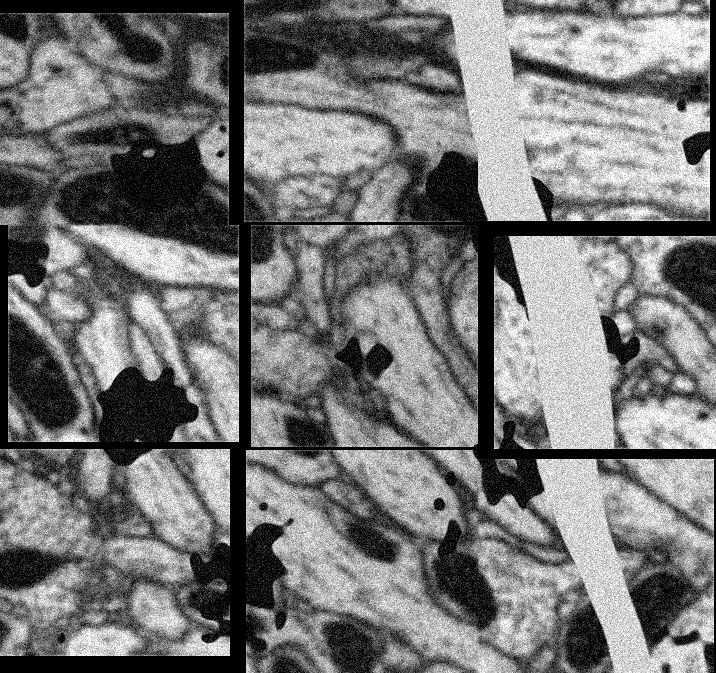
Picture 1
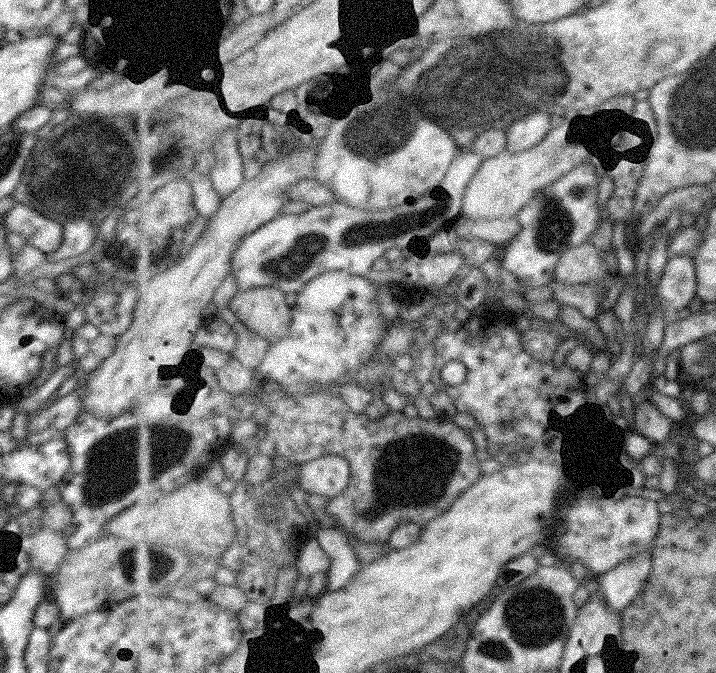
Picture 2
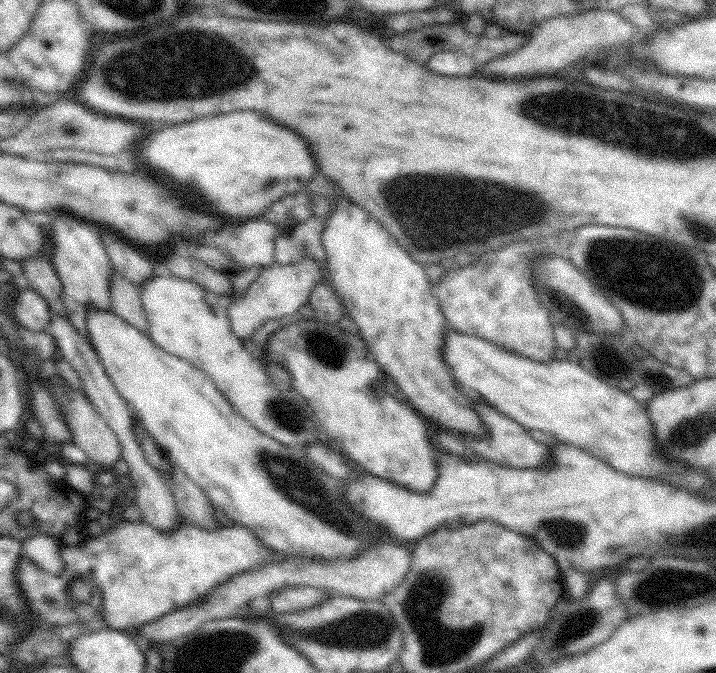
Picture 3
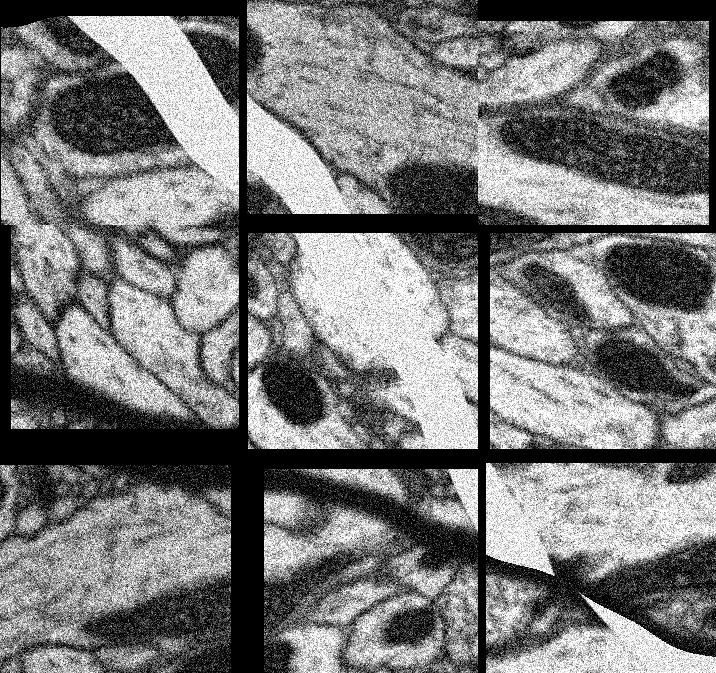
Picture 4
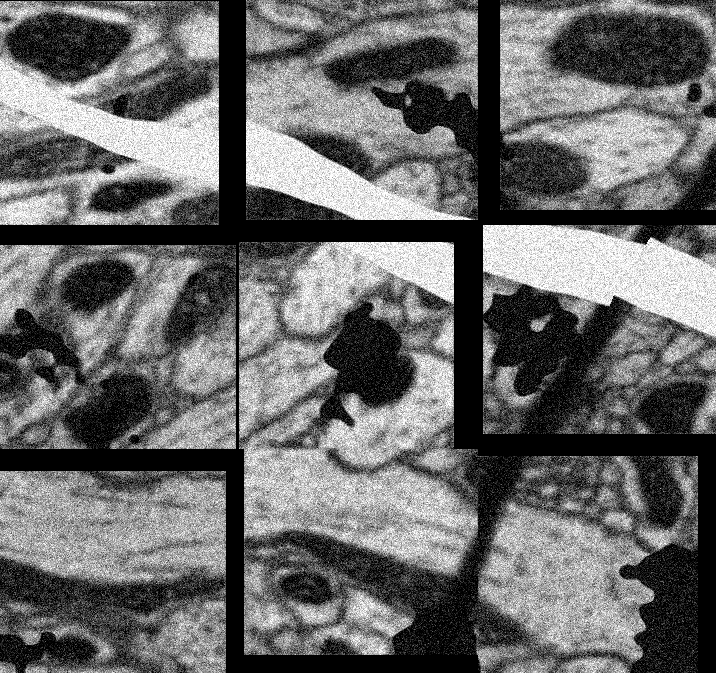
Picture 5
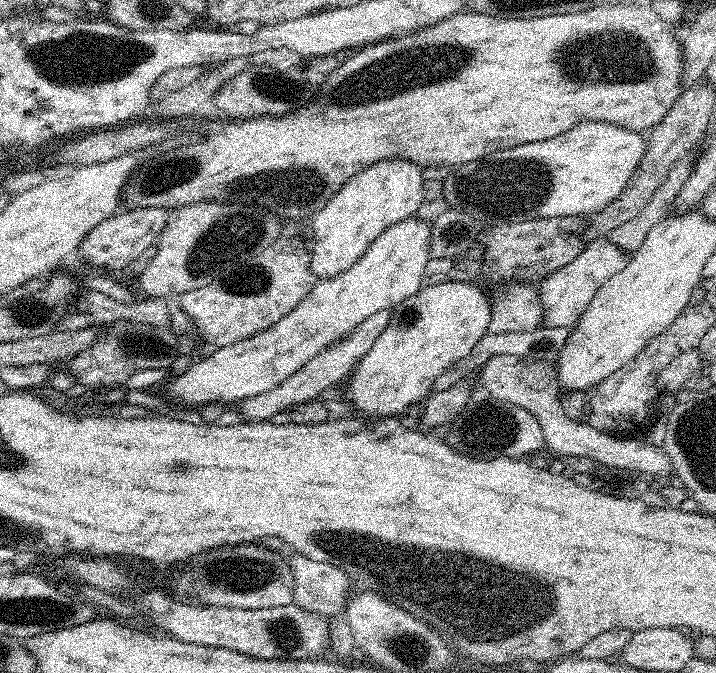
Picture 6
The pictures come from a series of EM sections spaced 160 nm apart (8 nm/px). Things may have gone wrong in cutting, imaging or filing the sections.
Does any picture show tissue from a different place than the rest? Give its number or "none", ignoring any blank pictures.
2

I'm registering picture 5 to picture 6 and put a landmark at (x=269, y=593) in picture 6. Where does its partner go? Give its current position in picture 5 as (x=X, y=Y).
(x=298, y=609)

